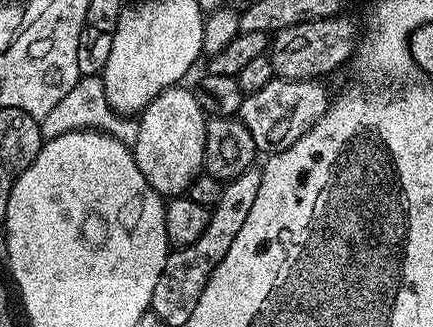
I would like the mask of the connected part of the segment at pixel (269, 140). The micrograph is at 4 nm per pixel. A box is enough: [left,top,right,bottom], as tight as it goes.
[239,78,331,153]

